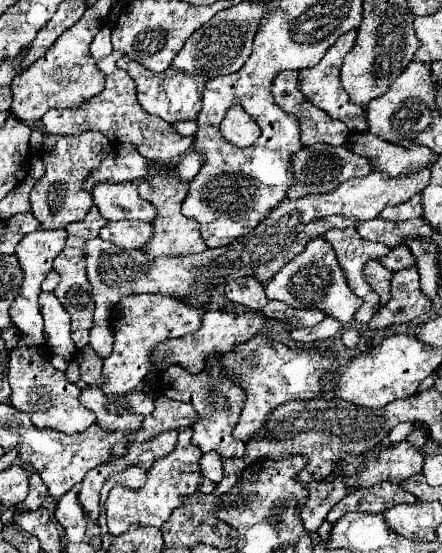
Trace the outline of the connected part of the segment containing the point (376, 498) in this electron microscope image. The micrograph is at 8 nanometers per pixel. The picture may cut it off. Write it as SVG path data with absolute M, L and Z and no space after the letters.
M380 482L370 488L358 488L354 492L350 492L344 500L340 500L340 504L336 504L336 508L332 508L328 512L326 520L330 524L336 524L346 512L378 514L378 512L386 512L388 508L392 508L396 504L414 504L414 502L416 502L416 498L412 494L404 492L400 484Z

